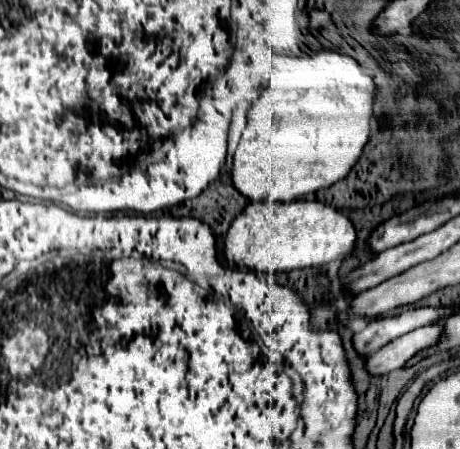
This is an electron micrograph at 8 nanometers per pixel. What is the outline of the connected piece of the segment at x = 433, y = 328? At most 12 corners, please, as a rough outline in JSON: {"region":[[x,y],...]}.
{"region":[[443,321],[405,333],[367,359],[389,375],[441,341]]}

